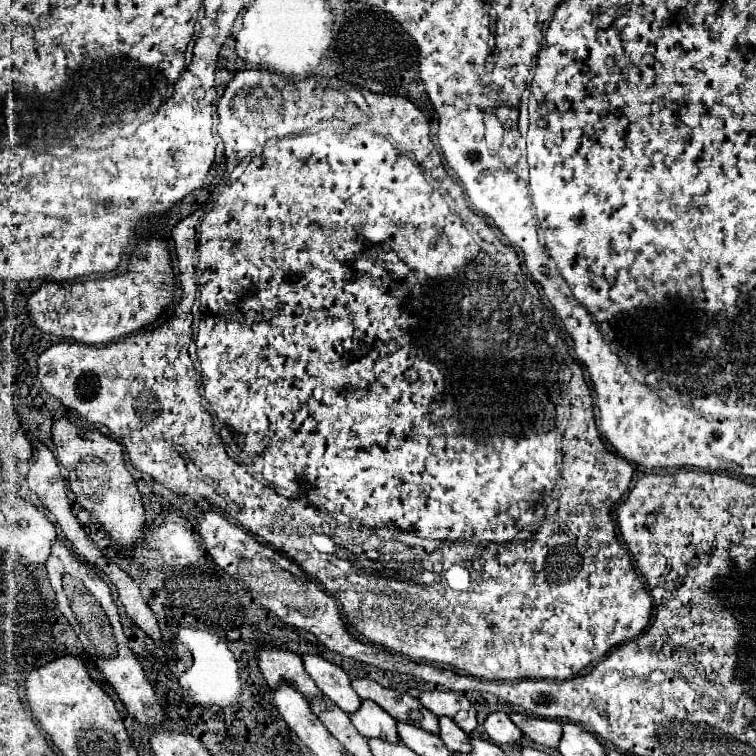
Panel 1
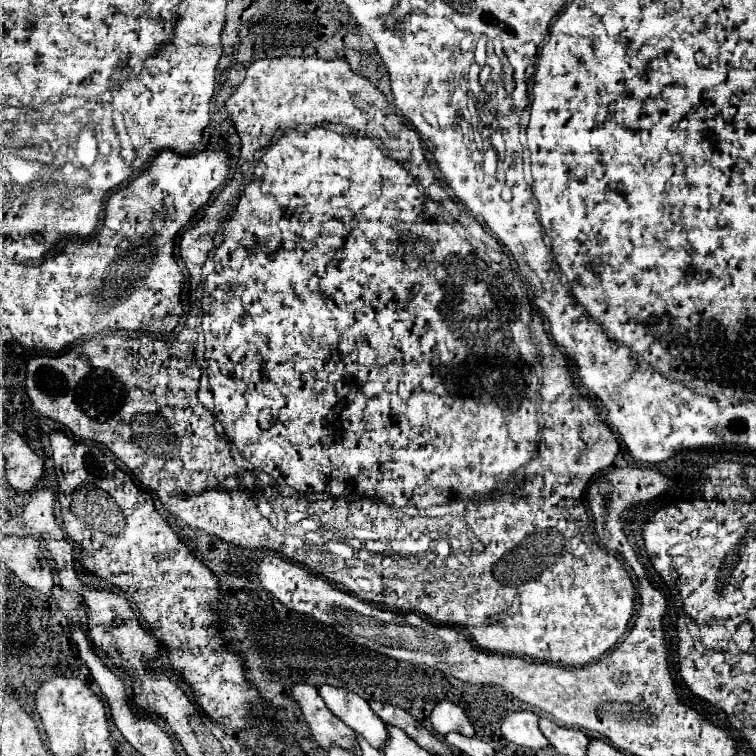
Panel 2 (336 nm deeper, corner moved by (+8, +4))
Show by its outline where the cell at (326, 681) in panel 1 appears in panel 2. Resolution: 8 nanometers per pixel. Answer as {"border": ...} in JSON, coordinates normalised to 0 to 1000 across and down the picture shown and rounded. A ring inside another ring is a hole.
{"border":[[[425,907],[422,921],[446,950],[451,950],[467,968],[480,974],[493,989],[504,992],[507,984],[512,984],[512,960],[507,952],[501,952],[501,947],[496,947],[496,942],[491,942],[485,926],[467,915],[459,915],[456,910],[440,907]]]}

